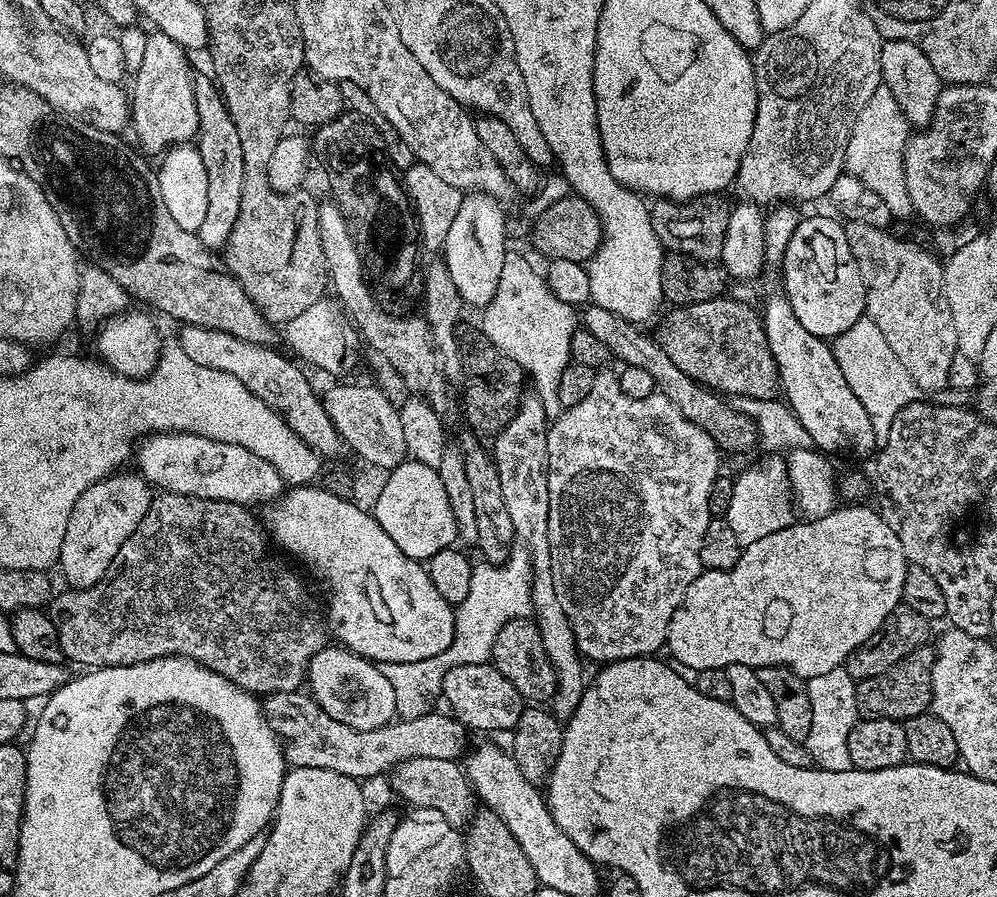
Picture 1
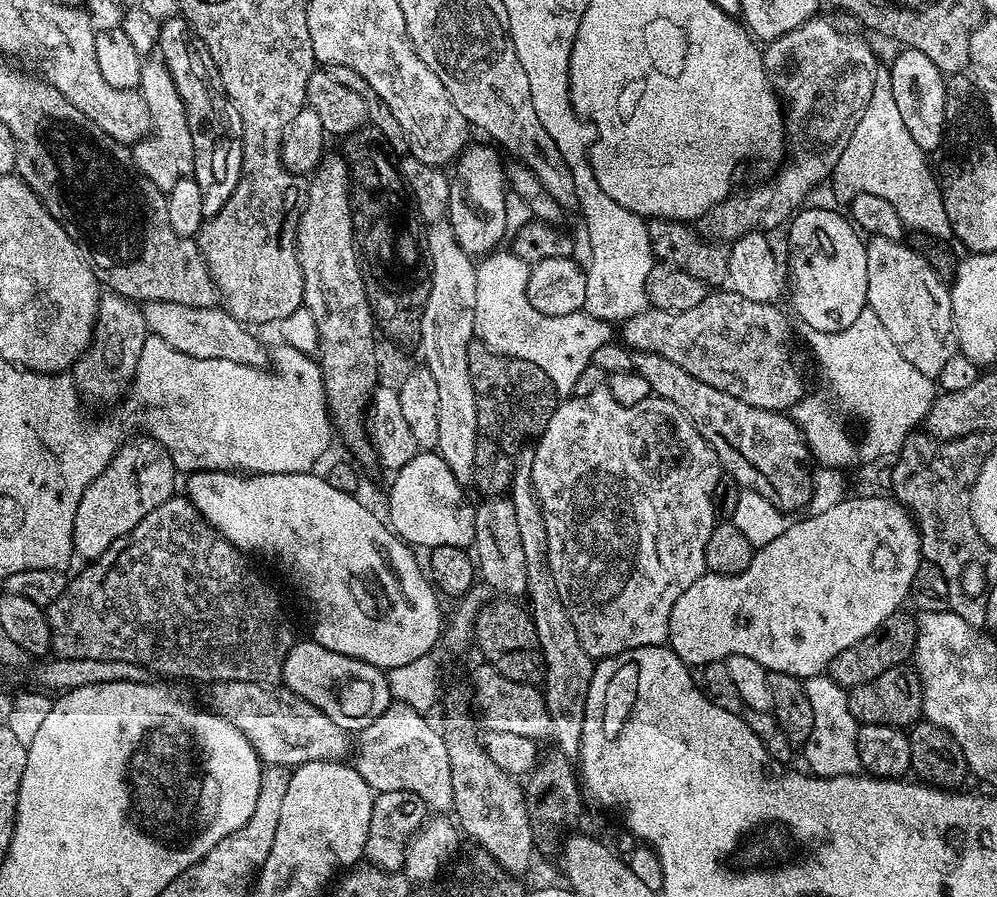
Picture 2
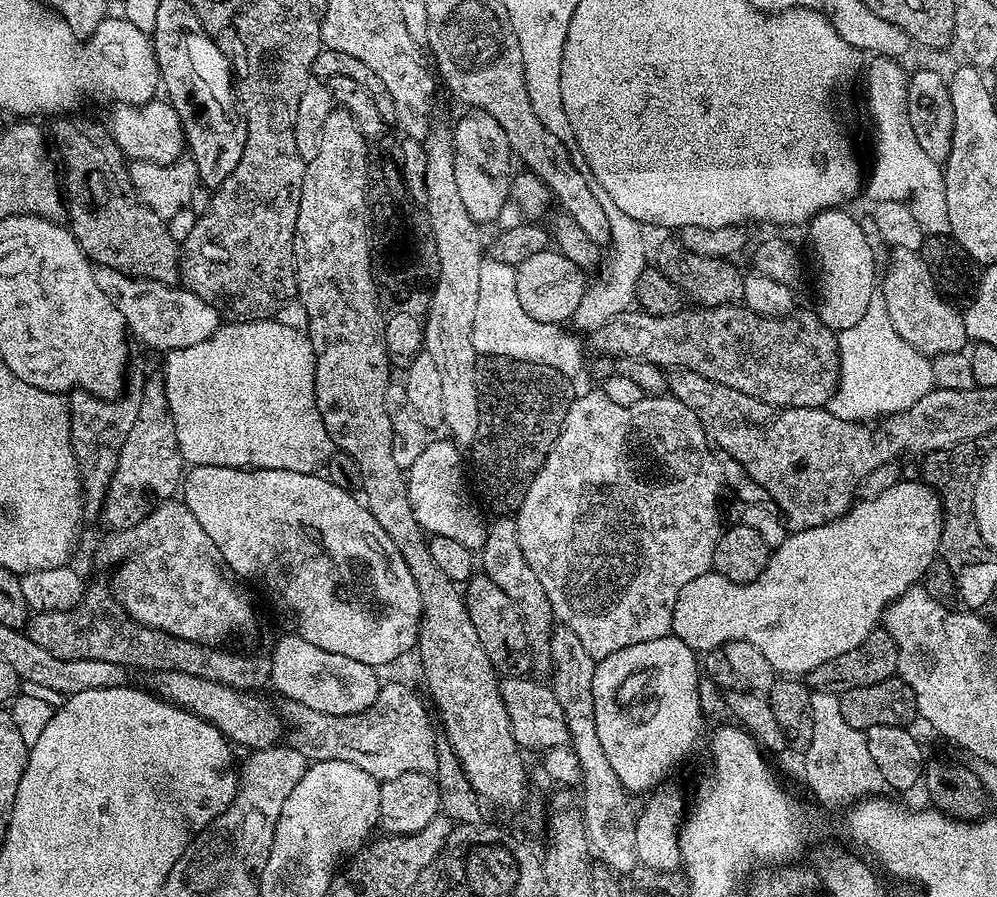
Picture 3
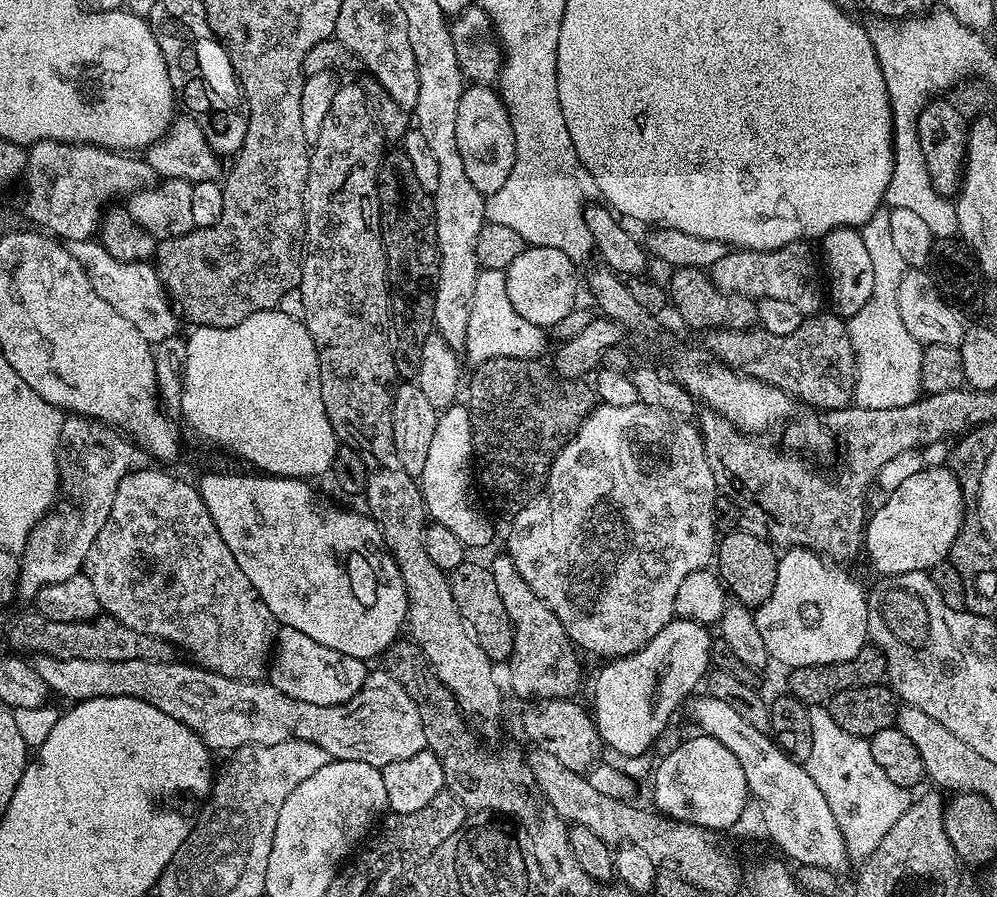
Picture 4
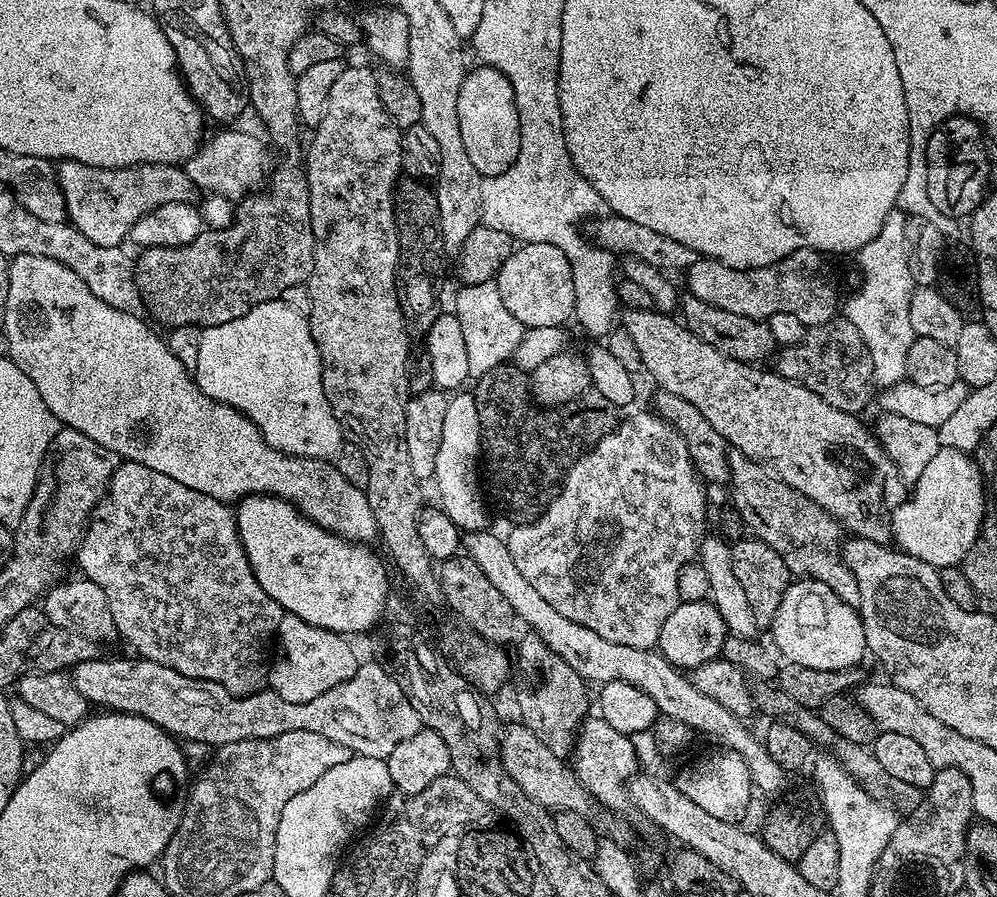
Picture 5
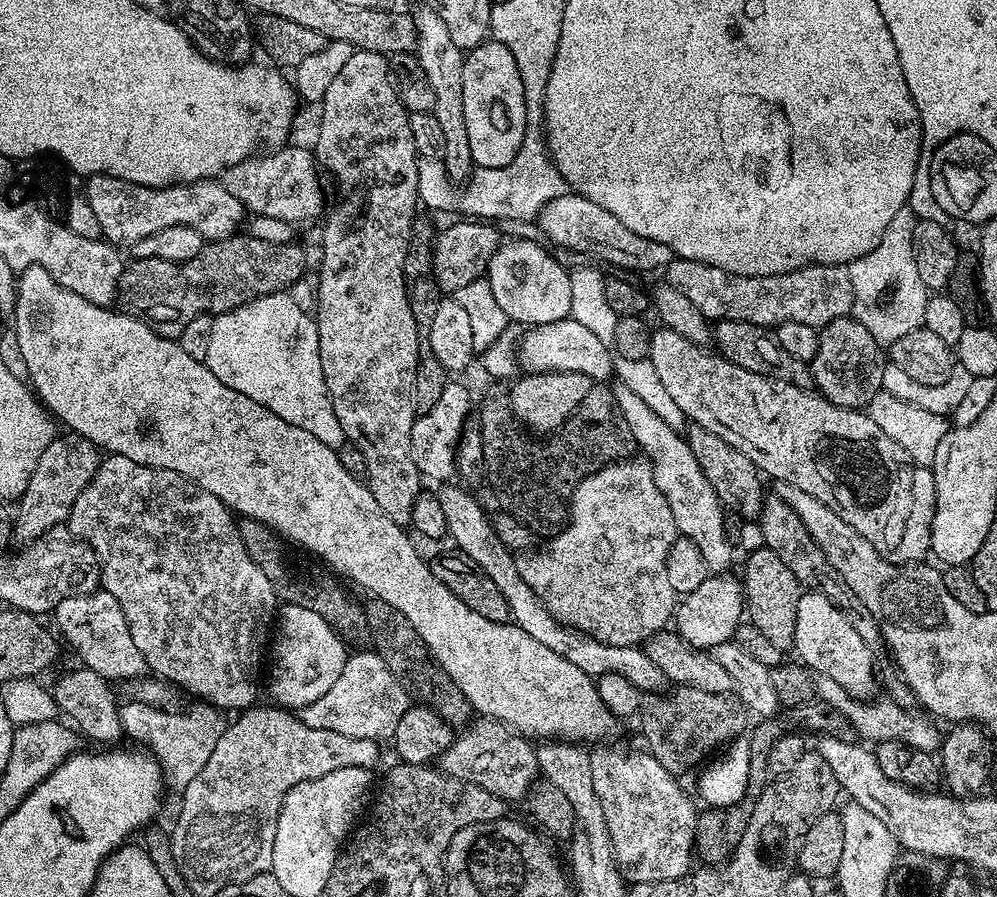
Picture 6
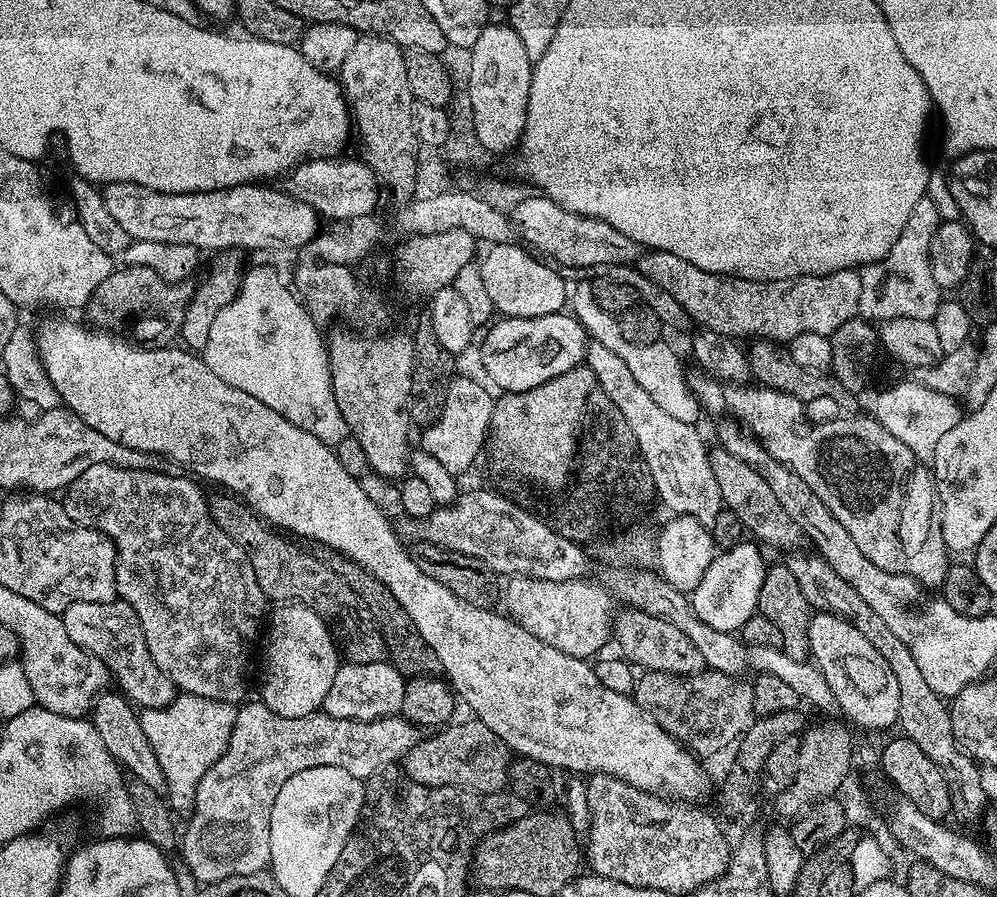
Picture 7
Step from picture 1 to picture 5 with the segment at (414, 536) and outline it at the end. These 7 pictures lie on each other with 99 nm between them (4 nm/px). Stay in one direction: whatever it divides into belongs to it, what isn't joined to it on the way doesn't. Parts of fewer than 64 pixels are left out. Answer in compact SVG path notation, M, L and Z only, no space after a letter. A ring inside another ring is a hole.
M468 390L457 391L448 396L446 418L442 421L442 440L438 442L438 458L434 458L434 485L436 484L436 492L440 495L439 507L450 514L454 526L458 526L464 534L482 532L489 527L488 508L480 497L482 480L478 475L478 461L481 456L480 423L475 395Z

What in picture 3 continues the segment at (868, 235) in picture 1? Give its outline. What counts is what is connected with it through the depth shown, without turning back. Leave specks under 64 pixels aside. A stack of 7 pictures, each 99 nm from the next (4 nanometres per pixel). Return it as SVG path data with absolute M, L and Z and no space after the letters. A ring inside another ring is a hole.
M893 248L890 255L888 269L882 272L882 295L886 302L886 314L890 314L890 322L894 322L894 330L898 330L910 346L929 358L965 351L969 339L963 315L948 305L951 303L937 288L920 253Z

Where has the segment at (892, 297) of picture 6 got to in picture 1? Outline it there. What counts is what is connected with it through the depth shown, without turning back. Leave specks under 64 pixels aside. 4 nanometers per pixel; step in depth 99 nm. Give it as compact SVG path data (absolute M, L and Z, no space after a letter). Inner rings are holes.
M862 318L854 322L850 330L835 337L830 345L833 354L836 355L838 366L841 367L843 377L870 416L877 441L882 442L888 436L890 422L894 422L898 410L902 410L907 404L912 404L918 399L915 382L910 378L910 374L906 374L906 366L898 362L898 357L894 354L894 350L890 350L882 330L878 330L878 326L874 326L872 320Z

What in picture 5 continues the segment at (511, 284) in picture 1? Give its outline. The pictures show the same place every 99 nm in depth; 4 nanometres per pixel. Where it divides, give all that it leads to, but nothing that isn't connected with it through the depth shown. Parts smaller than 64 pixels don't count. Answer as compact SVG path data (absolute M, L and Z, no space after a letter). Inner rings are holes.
M495 280L466 284L456 296L454 315L462 322L462 335L466 341L466 355L470 362L469 377L485 376L494 366L507 364L513 359L526 327L506 310Z

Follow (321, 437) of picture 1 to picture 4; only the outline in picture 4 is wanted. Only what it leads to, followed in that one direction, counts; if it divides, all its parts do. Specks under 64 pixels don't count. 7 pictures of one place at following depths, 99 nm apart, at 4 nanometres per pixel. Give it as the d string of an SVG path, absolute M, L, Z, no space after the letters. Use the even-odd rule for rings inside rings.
M95 239L73 240L70 244L70 251L74 258L78 258L82 270L86 270L86 274L90 278L90 286L94 286L98 298L106 298L106 302L110 302L110 306L114 306L114 310L118 310L118 314L122 314L122 318L126 318L126 322L130 322L134 326L134 330L138 330L138 334L142 334L142 338L148 340L149 345L162 342L162 338L170 338L181 331L181 317L168 293L165 292L164 284L160 281L160 276L151 263L143 260L126 262L114 258L114 254L110 254L110 250L103 248Z

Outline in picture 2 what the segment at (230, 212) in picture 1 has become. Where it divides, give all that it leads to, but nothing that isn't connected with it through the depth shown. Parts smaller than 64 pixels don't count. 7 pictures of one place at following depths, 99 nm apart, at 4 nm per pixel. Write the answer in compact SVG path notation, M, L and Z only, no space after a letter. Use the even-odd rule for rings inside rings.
M183 15L170 16L161 23L158 56L170 70L170 78L174 78L174 86L178 86L178 94L186 106L190 138L194 138L194 166L191 179L195 180L198 190L202 190L202 214L205 218L217 216L226 206L226 202L230 202L230 196L234 194L242 176L242 122L235 108L230 106L228 97L224 95L223 86L214 75L214 68L207 52L202 50Z

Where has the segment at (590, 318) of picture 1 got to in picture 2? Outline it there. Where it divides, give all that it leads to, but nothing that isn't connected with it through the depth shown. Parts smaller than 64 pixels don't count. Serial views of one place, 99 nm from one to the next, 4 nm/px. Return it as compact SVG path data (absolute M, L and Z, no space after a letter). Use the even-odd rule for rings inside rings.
M635 353L632 367L646 382L650 382L653 396L672 400L688 415L688 420L700 431L702 438L714 450L721 469L735 478L741 489L757 492L785 514L803 509L812 493L810 468L804 463L810 460L810 451L801 435L800 427L784 412L762 410L750 406L734 394L714 390L706 382L698 382L694 374L686 374L682 366L662 358L662 354Z

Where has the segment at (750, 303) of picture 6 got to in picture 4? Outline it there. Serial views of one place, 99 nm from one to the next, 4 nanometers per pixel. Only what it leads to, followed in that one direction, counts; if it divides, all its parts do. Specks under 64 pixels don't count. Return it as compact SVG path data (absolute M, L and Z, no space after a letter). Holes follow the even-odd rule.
M801 242L765 252L729 250L720 261L714 262L710 279L713 286L723 292L736 292L757 302L778 298L781 302L791 302L805 318L814 316L825 307L826 284L822 279L821 265L818 260L816 265L808 248L807 243Z

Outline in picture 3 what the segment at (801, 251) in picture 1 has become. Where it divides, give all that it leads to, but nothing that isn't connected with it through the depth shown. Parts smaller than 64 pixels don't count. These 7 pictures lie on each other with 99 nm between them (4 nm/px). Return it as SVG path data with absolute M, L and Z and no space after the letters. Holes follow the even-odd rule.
M843 207L828 208L817 214L806 225L808 236L812 239L812 248L816 251L816 260L820 263L814 311L822 318L822 322L826 322L826 326L830 326L837 334L842 330L850 330L854 322L862 319L862 314L866 314L866 306L870 306L870 298L878 288L878 268L876 272L876 252L872 249L873 241L864 233L863 223L859 219L856 221L850 213L844 211Z

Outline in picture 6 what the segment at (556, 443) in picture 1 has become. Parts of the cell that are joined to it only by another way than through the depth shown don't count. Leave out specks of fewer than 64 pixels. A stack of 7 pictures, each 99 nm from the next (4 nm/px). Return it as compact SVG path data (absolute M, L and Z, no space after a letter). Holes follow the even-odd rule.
M621 458L589 471L581 479L585 480L572 489L564 527L545 543L549 543L545 548L516 556L522 582L534 590L554 619L610 646L643 645L654 633L669 627L678 607L676 591L666 575L666 558L670 546L678 539L674 514L670 514L670 506L654 482L651 463L644 458L628 459Z

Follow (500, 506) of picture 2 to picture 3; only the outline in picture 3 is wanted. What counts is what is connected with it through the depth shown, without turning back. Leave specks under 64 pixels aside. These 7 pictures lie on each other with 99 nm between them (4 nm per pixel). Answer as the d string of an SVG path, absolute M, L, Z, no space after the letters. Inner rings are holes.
M496 518L488 524L488 533L483 548L479 549L478 560L484 563L483 575L490 578L490 582L498 585L506 598L514 602L522 622L526 626L528 635L528 646L534 657L534 664L537 669L551 669L552 660L548 656L548 647L552 637L554 627L554 617L550 598L546 598L546 590L542 590L542 582L534 575L534 570L526 562L526 557L522 555L522 546L518 546L518 530L516 521L512 518Z

